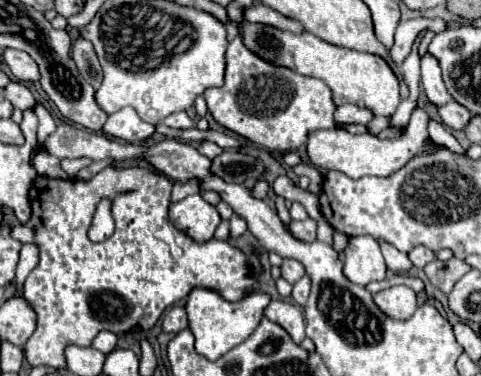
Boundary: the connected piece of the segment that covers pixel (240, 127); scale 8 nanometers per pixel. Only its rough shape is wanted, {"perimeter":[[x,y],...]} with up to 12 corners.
{"perimeter":[[236,36],[218,124],[268,150],[336,128],[324,82],[264,62]]}

